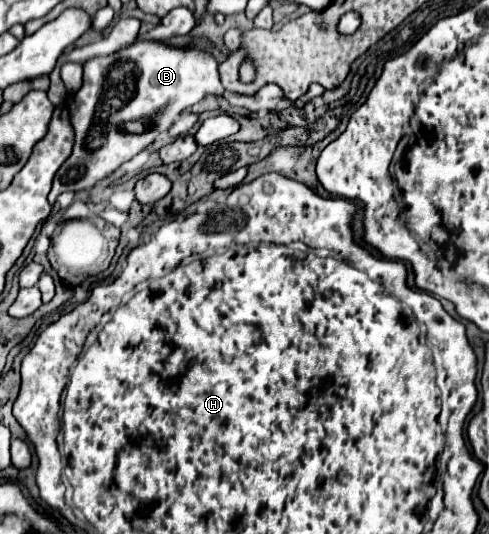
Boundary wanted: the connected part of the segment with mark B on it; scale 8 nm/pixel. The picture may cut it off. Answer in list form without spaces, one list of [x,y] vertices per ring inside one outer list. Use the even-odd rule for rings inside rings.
[[[145,40],[127,46],[117,54],[91,58],[83,64],[83,86],[67,102],[75,128],[75,146],[71,156],[55,174],[49,202],[53,204],[61,192],[79,192],[95,186],[109,172],[117,170],[123,162],[147,148],[159,136],[159,132],[169,130],[173,120],[185,108],[197,104],[205,94],[223,96],[231,106],[245,106],[251,112],[285,110],[289,106],[307,102],[307,98],[301,98],[299,102],[287,100],[281,88],[275,84],[263,86],[255,96],[249,98],[227,92],[225,88],[221,92],[217,61],[211,58],[211,54],[201,50],[179,50],[161,42]],[[131,120],[145,122],[145,130],[141,134],[129,132],[125,122]]]

